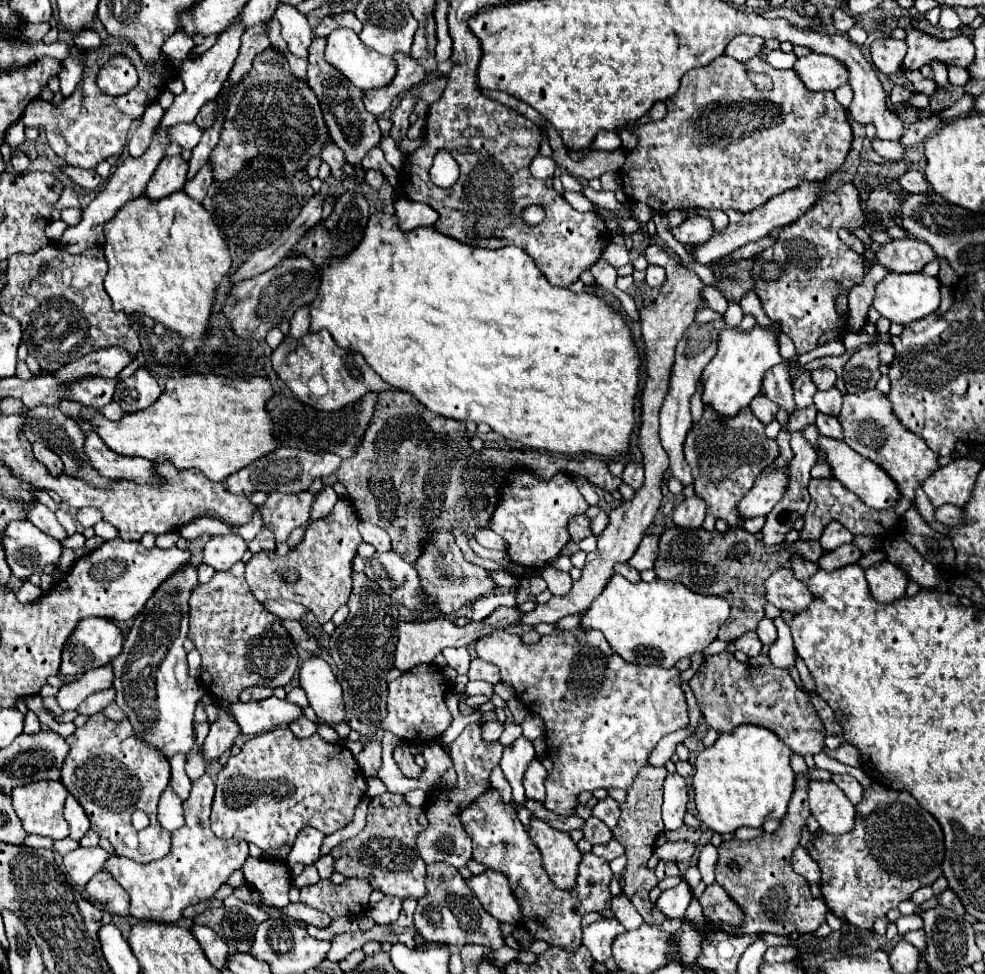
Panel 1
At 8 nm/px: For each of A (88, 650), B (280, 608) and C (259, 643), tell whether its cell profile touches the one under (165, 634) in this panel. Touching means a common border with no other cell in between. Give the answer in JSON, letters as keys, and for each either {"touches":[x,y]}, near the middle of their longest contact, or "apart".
{"A":{"touches":[120,651]},"B":"apart","C":{"touches":[188,610]}}

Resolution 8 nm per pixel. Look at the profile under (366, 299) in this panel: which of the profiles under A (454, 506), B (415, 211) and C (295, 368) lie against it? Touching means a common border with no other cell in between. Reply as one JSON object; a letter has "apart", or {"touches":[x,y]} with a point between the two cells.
{"A":{"touches":[414,398]},"B":{"touches":[412,229]},"C":{"touches":[353,351]}}

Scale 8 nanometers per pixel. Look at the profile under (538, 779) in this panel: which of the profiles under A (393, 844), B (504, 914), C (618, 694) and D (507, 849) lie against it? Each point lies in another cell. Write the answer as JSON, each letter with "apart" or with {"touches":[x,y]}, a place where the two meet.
{"A":"apart","B":"apart","C":{"touches":[544,787]},"D":"apart"}

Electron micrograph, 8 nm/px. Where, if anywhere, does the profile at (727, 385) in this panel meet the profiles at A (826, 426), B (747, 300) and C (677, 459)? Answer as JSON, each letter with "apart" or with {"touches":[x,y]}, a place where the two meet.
{"A":"apart","B":{"touches":[764,325]},"C":{"touches":[713,356]}}

